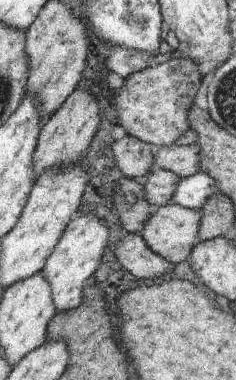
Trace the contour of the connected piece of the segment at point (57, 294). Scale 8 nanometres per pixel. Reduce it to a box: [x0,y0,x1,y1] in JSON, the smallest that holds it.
[43,212,109,311]

